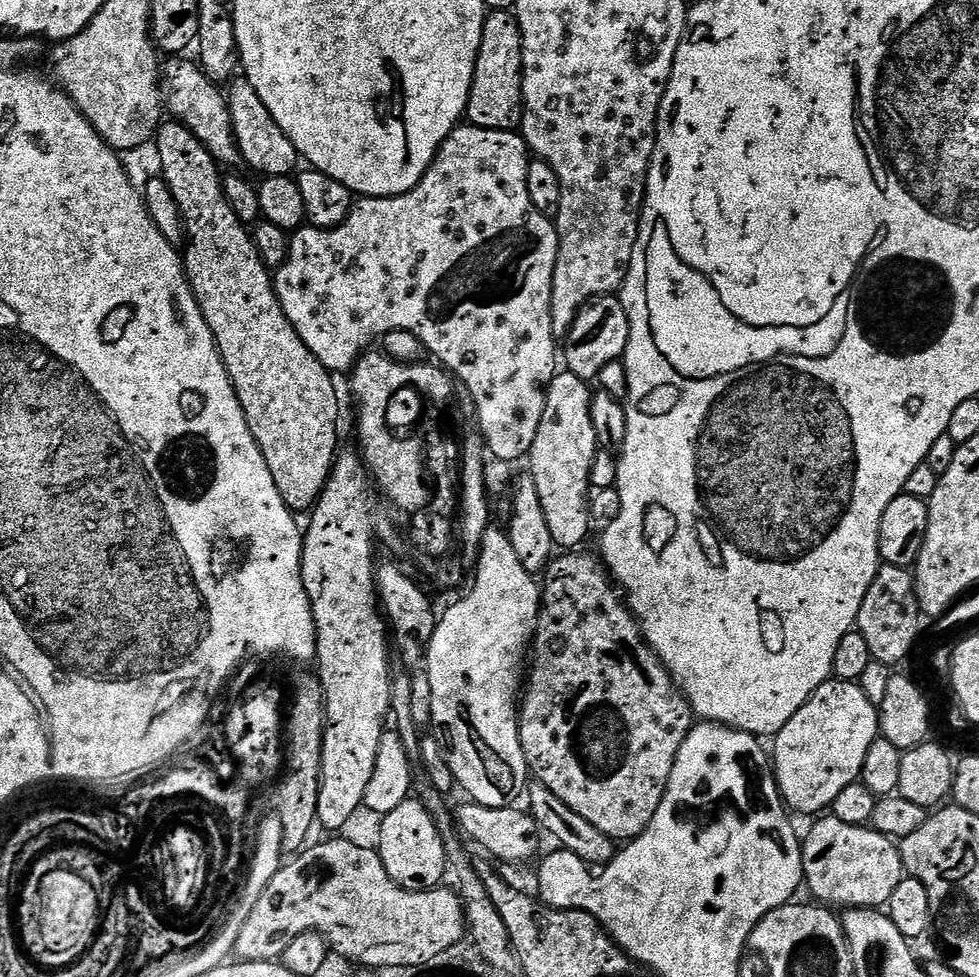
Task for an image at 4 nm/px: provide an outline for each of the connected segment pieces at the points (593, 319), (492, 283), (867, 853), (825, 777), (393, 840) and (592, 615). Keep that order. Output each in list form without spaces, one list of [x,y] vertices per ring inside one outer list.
[[[619,295],[596,296],[578,310],[578,316],[562,340],[562,364],[567,371],[589,382],[595,381],[609,362],[621,359],[630,338],[630,322]]]
[[[458,126],[444,139],[432,165],[426,174],[408,192],[397,196],[365,196],[353,203],[350,214],[336,228],[313,228],[305,226],[291,233],[288,242],[288,256],[280,268],[275,269],[274,283],[276,297],[294,326],[298,338],[306,342],[306,350],[326,366],[333,374],[351,373],[356,361],[373,347],[379,336],[387,332],[396,332],[401,328],[409,332],[416,340],[421,340],[450,371],[451,375],[464,383],[466,391],[472,395],[472,404],[476,407],[476,416],[480,419],[479,435],[487,451],[500,460],[520,460],[529,455],[534,446],[534,437],[538,434],[538,422],[542,422],[542,410],[546,406],[548,384],[558,371],[558,337],[550,326],[550,294],[554,282],[554,266],[558,262],[560,239],[556,225],[549,217],[542,215],[530,202],[530,190],[526,190],[526,170],[530,163],[530,149],[519,131],[503,132],[486,130],[471,126]]]
[[[831,814],[825,815],[802,840],[804,853],[804,884],[813,892],[815,899],[824,906],[843,906],[844,908],[880,908],[887,905],[890,894],[898,882],[905,878],[904,863],[900,857],[897,841],[890,836],[876,832],[871,826],[838,822]]]
[[[829,678],[825,684],[818,686],[818,690],[814,690],[810,699],[800,707],[798,714],[794,714],[794,718],[790,718],[790,722],[786,722],[786,726],[782,726],[782,730],[774,737],[774,775],[785,805],[793,813],[823,813],[831,809],[834,798],[838,798],[838,794],[842,794],[846,786],[860,780],[862,762],[866,762],[866,750],[870,750],[870,746],[879,736],[880,714],[877,705],[872,704],[870,698],[866,698],[859,683]]]
[[[409,798],[398,806],[398,810],[390,810],[380,821],[380,844],[378,851],[382,858],[382,866],[386,866],[386,874],[394,878],[398,886],[411,892],[421,892],[441,887],[445,883],[444,871],[449,871],[446,850],[443,849],[442,838],[435,829],[435,819],[427,813],[416,798]]]
[[[572,550],[567,554],[557,555],[546,569],[548,585],[545,583],[542,588],[540,617],[536,623],[534,637],[534,651],[530,656],[530,671],[526,676],[527,688],[518,708],[520,741],[522,750],[526,754],[528,771],[536,782],[546,786],[551,794],[560,798],[570,810],[574,810],[575,814],[586,818],[586,821],[590,822],[592,826],[596,826],[602,834],[611,836],[616,842],[627,842],[641,836],[646,830],[646,826],[650,826],[650,822],[666,794],[666,786],[670,782],[670,774],[674,770],[678,750],[682,750],[682,742],[686,742],[688,732],[694,726],[694,713],[692,707],[688,705],[688,699],[677,688],[664,663],[656,657],[655,650],[645,640],[644,633],[640,631],[640,625],[636,623],[635,616],[628,611],[627,603],[614,587],[603,559],[599,555],[591,556],[590,553],[584,551]]]

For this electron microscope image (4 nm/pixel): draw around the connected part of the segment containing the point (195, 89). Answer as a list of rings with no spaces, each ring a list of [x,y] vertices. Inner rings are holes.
[[[168,58],[162,64],[162,100],[173,121],[186,126],[206,146],[209,154],[216,159],[217,165],[228,170],[240,170],[245,167],[242,154],[234,138],[234,122],[230,118],[228,97],[219,84],[210,82],[195,59]]]

